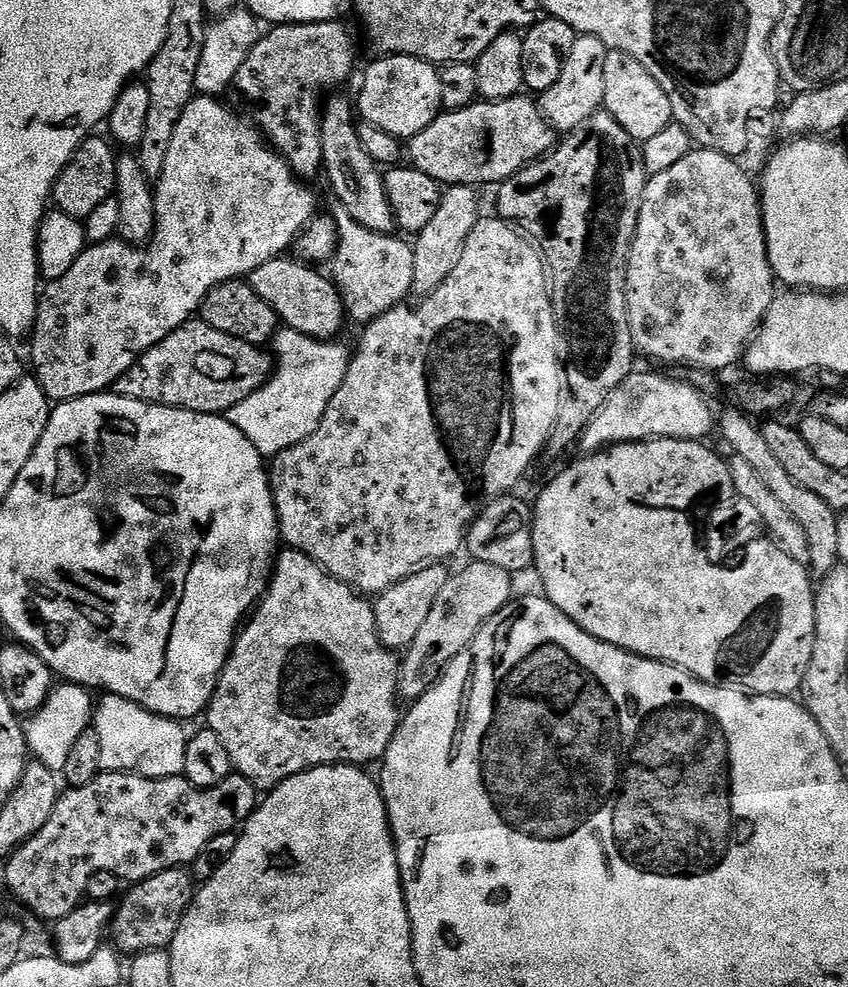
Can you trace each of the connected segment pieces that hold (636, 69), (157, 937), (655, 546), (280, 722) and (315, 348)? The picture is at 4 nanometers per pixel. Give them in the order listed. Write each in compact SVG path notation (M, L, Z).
M609 51L602 74L602 90L603 111L609 112L632 140L643 142L654 138L654 134L666 130L666 126L673 123L672 103L670 98L666 98L666 90L662 90L662 86L654 82L654 74L650 74L638 58L630 58L630 54Z
M187 867L171 868L133 883L129 888L132 889L129 892L127 889L123 893L122 899L114 908L110 925L111 943L124 954L167 949L172 943L174 934L178 934L178 926L194 899L191 871Z
M635 440L632 444L614 444L601 451L581 455L581 460L562 469L541 490L532 508L534 572L540 575L546 599L558 606L558 610L562 610L562 614L566 614L566 618L574 621L582 631L602 642L612 644L615 648L624 648L635 656L662 660L666 664L673 664L675 668L683 668L703 684L738 688L753 696L791 697L799 693L804 684L804 675L814 654L816 594L813 577L801 561L790 558L790 554L783 552L775 542L756 544L756 548L748 552L748 564L744 564L740 572L720 572L720 568L708 568L708 564L704 564L704 556L700 556L700 552L696 552L696 544L692 544L692 532L696 532L696 524L700 524L700 516L704 516L704 504L720 504L720 500L728 500L728 496L734 495L735 492L728 492L728 488L736 488L732 472L728 469L728 460L706 445L699 440Z
M285 547L283 551L277 555L274 561L274 567L272 569L272 578L268 581L268 590L260 597L254 611L247 617L246 623L241 627L234 643L232 651L228 654L228 661L224 663L224 668L220 671L220 681L216 683L216 689L212 695L212 701L208 703L206 709L206 717L208 716L207 727L214 734L218 734L218 738L222 738L222 746L226 746L226 754L230 754L230 762L232 763L233 769L239 775L244 776L246 779L252 781L256 785L257 789L260 790L271 790L280 784L286 778L290 778L294 774L299 772L305 772L308 768L317 768L323 764L355 764L357 766L368 766L371 760L375 762L383 761L386 750L390 746L390 742L394 738L396 733L396 727L399 726L402 719L402 708L398 703L398 682L400 681L400 660L395 656L393 649L385 648L384 644L381 643L380 639L376 634L376 613L371 603L367 604L365 597L361 593L357 592L356 589L349 587L348 584L344 584L340 580L336 580L334 577L328 575L319 564L316 564L306 554L297 552L296 549Z
M291 330L277 331L274 337L274 345L276 344L274 371L268 383L226 413L228 421L254 444L261 456L265 458L277 456L282 450L290 450L290 446L298 446L298 442L310 438L310 434L318 430L318 422L322 422L322 414L326 414L326 406L330 398L334 398L338 386L342 386L348 369L349 349L346 350L336 343L340 342L316 340L312 336Z

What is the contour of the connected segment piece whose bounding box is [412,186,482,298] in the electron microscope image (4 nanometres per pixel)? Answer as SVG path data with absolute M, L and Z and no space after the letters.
M452 186L440 197L438 210L434 210L434 218L426 230L422 230L415 237L412 244L414 254L414 284L412 291L417 297L428 296L446 278L450 278L450 270L458 266L458 258L462 258L462 246L466 246L466 238L470 238L470 230L474 230L476 221L481 219L480 204L468 186Z

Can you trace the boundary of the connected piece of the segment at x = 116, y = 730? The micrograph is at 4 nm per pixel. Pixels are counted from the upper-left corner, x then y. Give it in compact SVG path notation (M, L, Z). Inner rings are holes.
M111 694L96 708L94 731L102 746L100 767L106 772L133 772L135 776L183 776L189 733L183 723L159 716L121 696Z

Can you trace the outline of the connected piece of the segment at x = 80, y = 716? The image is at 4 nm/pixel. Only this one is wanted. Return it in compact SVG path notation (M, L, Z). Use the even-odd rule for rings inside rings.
M57 683L43 707L21 723L27 751L37 763L46 766L51 772L63 773L71 747L78 742L79 735L91 727L92 696L93 693L81 685Z

